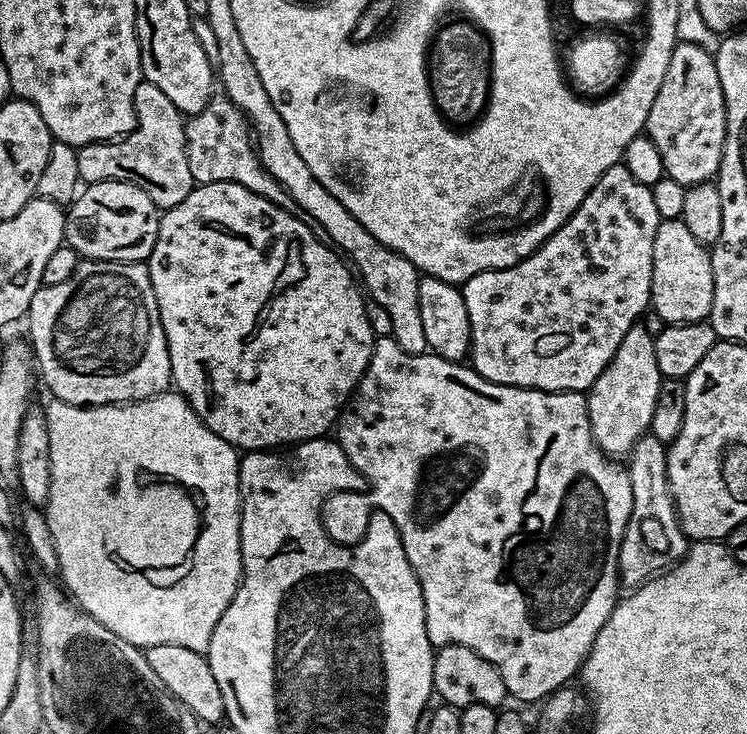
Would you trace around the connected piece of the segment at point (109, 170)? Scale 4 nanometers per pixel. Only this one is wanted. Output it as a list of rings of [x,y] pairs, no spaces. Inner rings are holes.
[[[141,79],[138,90],[134,94],[134,110],[136,111],[136,129],[129,136],[103,144],[87,144],[86,147],[79,149],[78,174],[81,181],[85,185],[111,180],[130,182],[146,190],[146,194],[150,194],[150,202],[154,202],[157,208],[167,210],[178,206],[178,202],[182,202],[189,196],[194,187],[184,133],[186,117],[178,110],[178,106],[174,106],[174,102],[170,102],[170,98],[166,98],[166,94],[162,94],[162,90],[158,90],[158,86],[154,86],[145,79]]]

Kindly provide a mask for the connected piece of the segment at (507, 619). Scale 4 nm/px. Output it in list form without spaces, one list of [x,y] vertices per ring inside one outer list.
[[[381,336],[373,343],[372,357],[364,376],[341,411],[334,439],[342,446],[346,458],[362,473],[370,492],[372,488],[372,500],[376,503],[373,505],[388,514],[396,527],[406,558],[420,583],[426,634],[433,649],[447,644],[470,646],[474,654],[482,654],[482,658],[502,674],[508,696],[524,704],[543,702],[565,687],[571,681],[568,679],[579,673],[598,630],[617,606],[618,550],[634,502],[627,467],[620,465],[619,468],[616,465],[619,463],[596,444],[590,430],[587,395],[582,392],[539,392],[537,388],[495,384],[479,376],[467,363],[431,354],[415,356],[404,352],[391,336]]]

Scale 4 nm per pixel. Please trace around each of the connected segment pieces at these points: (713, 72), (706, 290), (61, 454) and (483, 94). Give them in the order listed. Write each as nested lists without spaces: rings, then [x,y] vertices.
[[[677,43],[674,54],[670,54],[670,66],[666,66],[666,78],[662,78],[658,98],[654,98],[654,106],[650,106],[646,134],[662,158],[665,176],[674,178],[674,182],[685,186],[707,184],[719,173],[726,142],[726,106],[713,53],[700,45]]]
[[[661,220],[658,234],[654,234],[654,270],[652,271],[652,299],[650,308],[657,312],[665,325],[699,324],[712,314],[714,302],[714,270],[712,253],[694,234],[686,222]]]
[[[175,390],[132,404],[99,404],[93,408],[79,408],[53,399],[47,403],[52,485],[48,491],[48,503],[43,505],[42,511],[58,550],[58,576],[67,595],[80,605],[83,612],[90,614],[90,618],[102,622],[106,630],[114,630],[118,638],[126,638],[126,642],[135,648],[186,646],[186,650],[207,653],[214,626],[218,626],[218,618],[222,618],[226,606],[230,606],[244,574],[240,549],[240,456],[237,449],[206,427],[187,400]]]
[[[456,18],[453,24],[448,24],[436,36],[436,41],[430,44],[430,51],[426,57],[427,87],[432,90],[432,101],[435,111],[452,126],[468,126],[480,119],[490,95],[490,77],[492,74],[492,41],[484,44],[468,46],[476,42],[476,36],[481,32],[475,23],[464,18]]]

